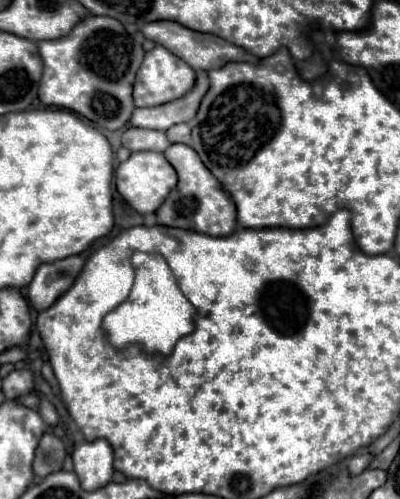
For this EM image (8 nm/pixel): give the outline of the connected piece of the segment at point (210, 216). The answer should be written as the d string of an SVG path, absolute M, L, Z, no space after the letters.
M171 145L165 151L167 161L175 167L179 175L177 187L169 193L169 197L163 201L161 209L155 211L157 223L167 227L179 227L189 229L197 233L205 233L211 237L223 237L237 229L237 209L233 199L227 195L223 185L205 169L203 161L197 157L197 153L189 145Z

